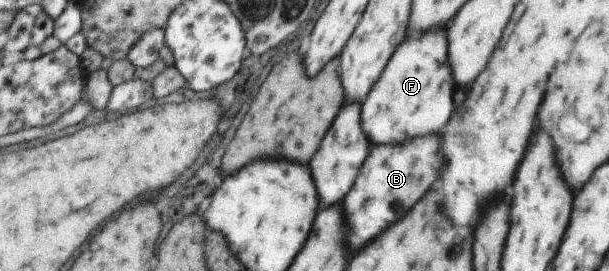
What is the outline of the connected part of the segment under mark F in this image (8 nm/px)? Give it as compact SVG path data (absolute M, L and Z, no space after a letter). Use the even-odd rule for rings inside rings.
M446 28L409 34L408 38L395 49L396 56L392 56L392 60L387 60L388 68L383 68L384 76L380 76L380 80L376 81L372 96L368 96L368 100L360 103L364 104L364 132L372 136L374 144L400 144L414 136L436 134L440 132L440 128L448 122L452 114L454 82L450 78L452 74L446 62L446 56L448 56Z

